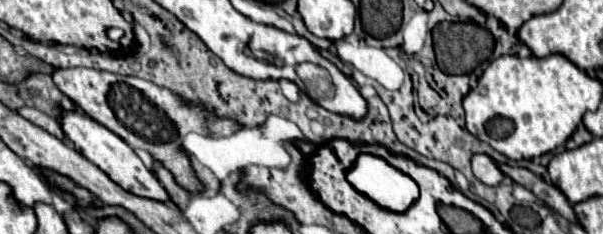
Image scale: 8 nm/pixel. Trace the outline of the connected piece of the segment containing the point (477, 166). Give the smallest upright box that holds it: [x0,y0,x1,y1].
[472,155,504,187]

